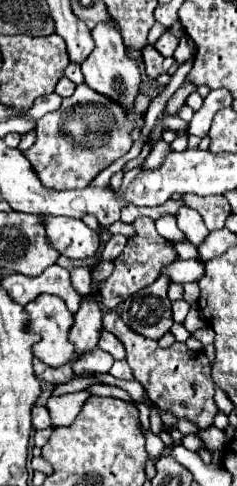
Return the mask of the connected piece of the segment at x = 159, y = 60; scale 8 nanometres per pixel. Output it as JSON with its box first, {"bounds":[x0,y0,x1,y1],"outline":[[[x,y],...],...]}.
{"bounds":[143,45,173,79],"outline":[[[147,45],[143,47],[143,63],[145,63],[145,71],[151,79],[159,77],[161,73],[167,73],[167,69],[171,67],[173,59],[167,59],[167,57],[161,57],[161,53],[153,47],[153,45]]]}

